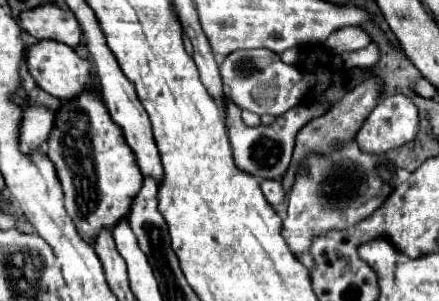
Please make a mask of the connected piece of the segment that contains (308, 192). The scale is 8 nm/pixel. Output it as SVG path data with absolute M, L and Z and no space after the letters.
M355 142L341 146L329 156L311 156L307 166L299 170L289 194L289 214L283 222L283 236L295 256L307 252L315 238L331 230L347 230L371 216L389 196L387 184L377 174L379 158L359 150Z

